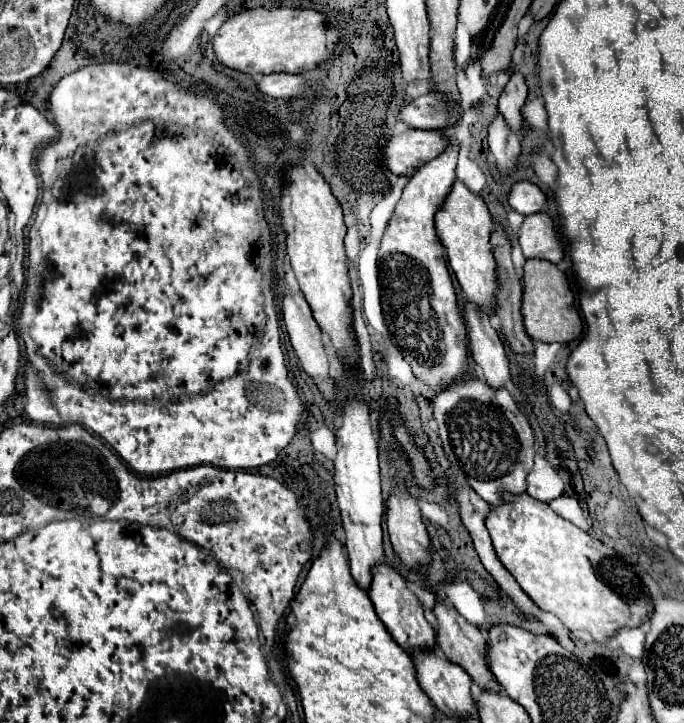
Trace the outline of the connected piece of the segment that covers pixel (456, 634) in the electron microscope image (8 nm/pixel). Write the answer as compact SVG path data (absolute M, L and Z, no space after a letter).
M442 601L436 603L434 615L436 615L438 623L440 623L438 635L436 635L436 645L444 651L444 655L446 655L452 663L460 665L460 667L472 677L472 681L474 681L482 691L496 691L496 693L500 693L502 687L500 687L500 683L496 681L496 677L492 675L492 671L490 671L490 667L488 667L488 661L486 661L488 643L486 643L486 639L482 637L482 633L480 633L474 625L470 625L456 609L448 609Z

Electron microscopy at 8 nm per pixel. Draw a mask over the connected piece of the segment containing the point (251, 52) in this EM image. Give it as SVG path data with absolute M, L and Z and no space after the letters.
M252 9L230 17L220 31L214 35L214 53L220 63L244 71L244 73L264 73L256 77L258 89L270 97L302 97L308 91L308 81L302 73L316 69L328 57L334 55L340 43L342 31L328 27L326 15L312 9Z

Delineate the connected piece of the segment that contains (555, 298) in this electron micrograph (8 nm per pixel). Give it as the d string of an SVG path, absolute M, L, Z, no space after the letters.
M528 259L524 265L524 297L522 315L528 335L544 343L568 343L582 335L582 319L574 307L574 293L566 275L550 261Z

